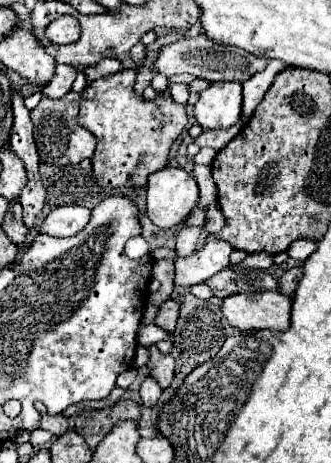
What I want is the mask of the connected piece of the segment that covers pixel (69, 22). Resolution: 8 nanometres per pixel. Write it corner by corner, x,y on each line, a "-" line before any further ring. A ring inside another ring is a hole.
59,16
47,26
47,38
53,44
71,44
79,38
79,22
73,16

